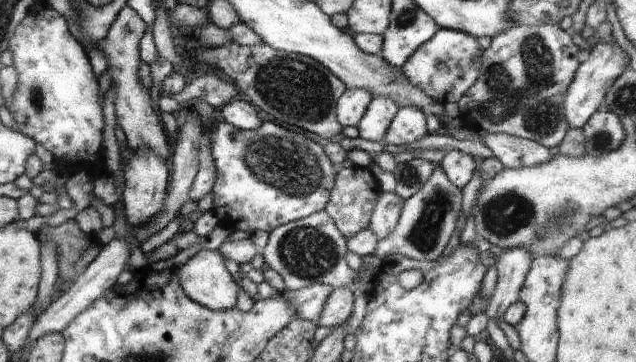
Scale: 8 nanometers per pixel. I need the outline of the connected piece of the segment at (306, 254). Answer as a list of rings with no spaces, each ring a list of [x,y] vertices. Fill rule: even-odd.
[[[325,209],[314,212],[308,217],[292,220],[287,224],[275,227],[269,233],[267,244],[261,251],[268,267],[274,269],[284,280],[286,290],[296,291],[314,284],[329,285],[333,288],[348,288],[350,291],[357,288],[364,290],[365,285],[359,278],[359,271],[352,270],[346,263],[345,255],[348,252],[347,239],[340,233]]]

